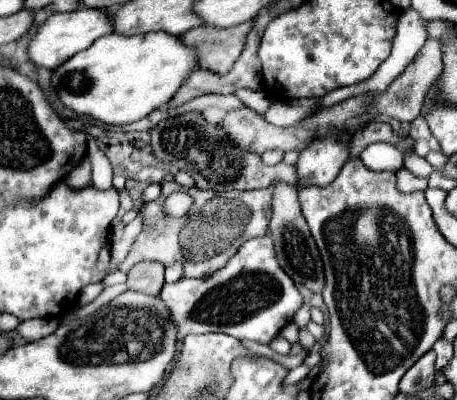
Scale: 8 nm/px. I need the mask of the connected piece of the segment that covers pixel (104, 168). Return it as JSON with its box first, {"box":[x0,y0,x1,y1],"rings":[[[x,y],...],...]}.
{"box":[87,138,113,190],"rings":[[[89,138],[89,150],[87,150],[89,158],[93,160],[93,186],[99,190],[111,190],[113,188],[113,170],[109,160],[105,158],[105,154],[97,148],[95,140]]]}

